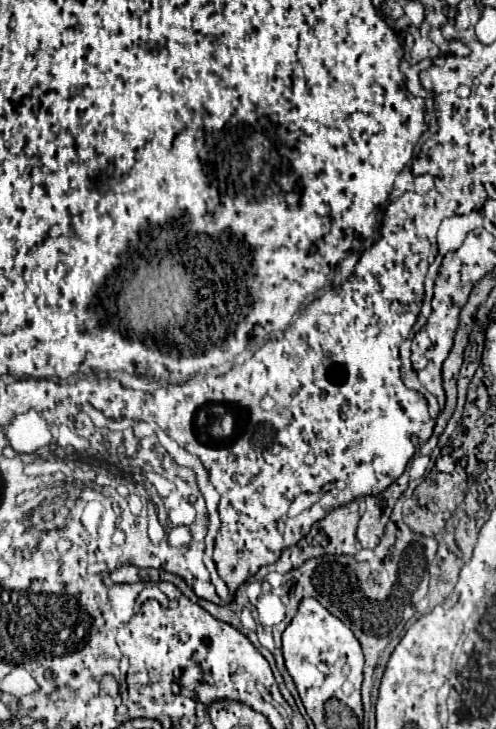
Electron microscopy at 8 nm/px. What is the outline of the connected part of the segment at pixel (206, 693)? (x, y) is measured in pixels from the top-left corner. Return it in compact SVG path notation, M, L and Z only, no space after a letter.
M202 682L202 684L198 686L196 694L200 696L200 702L206 704L206 706L208 706L208 702L218 700L218 692L214 692L214 686L210 686L210 684L206 684L206 682Z

